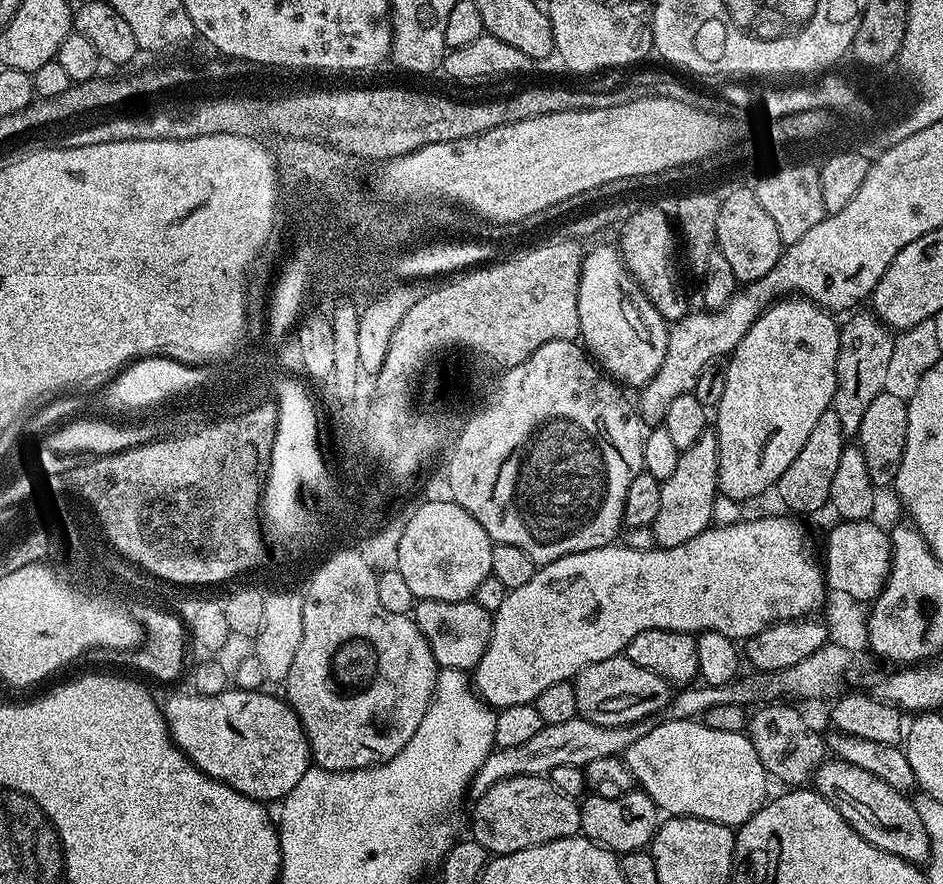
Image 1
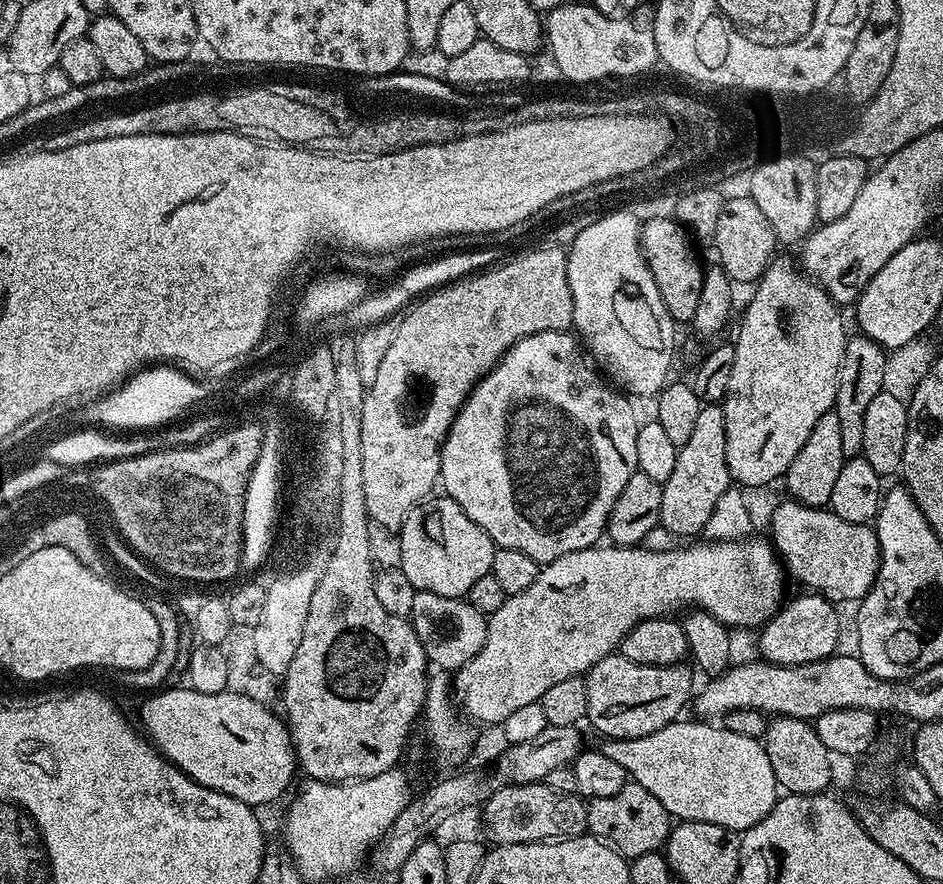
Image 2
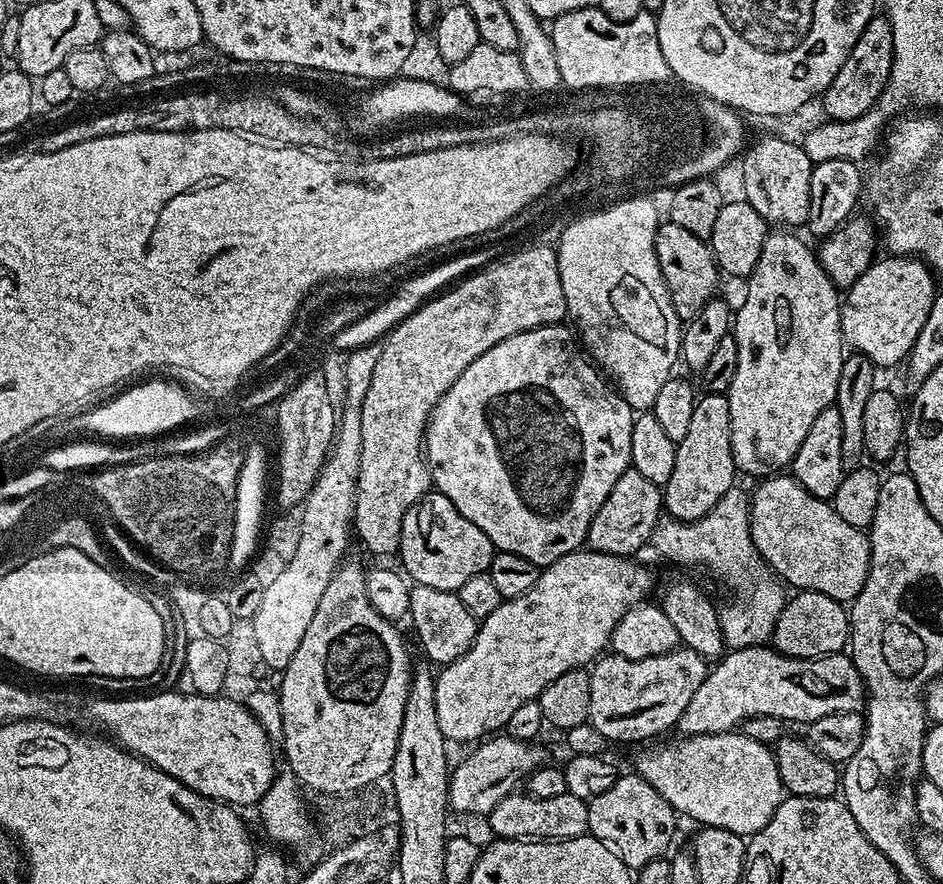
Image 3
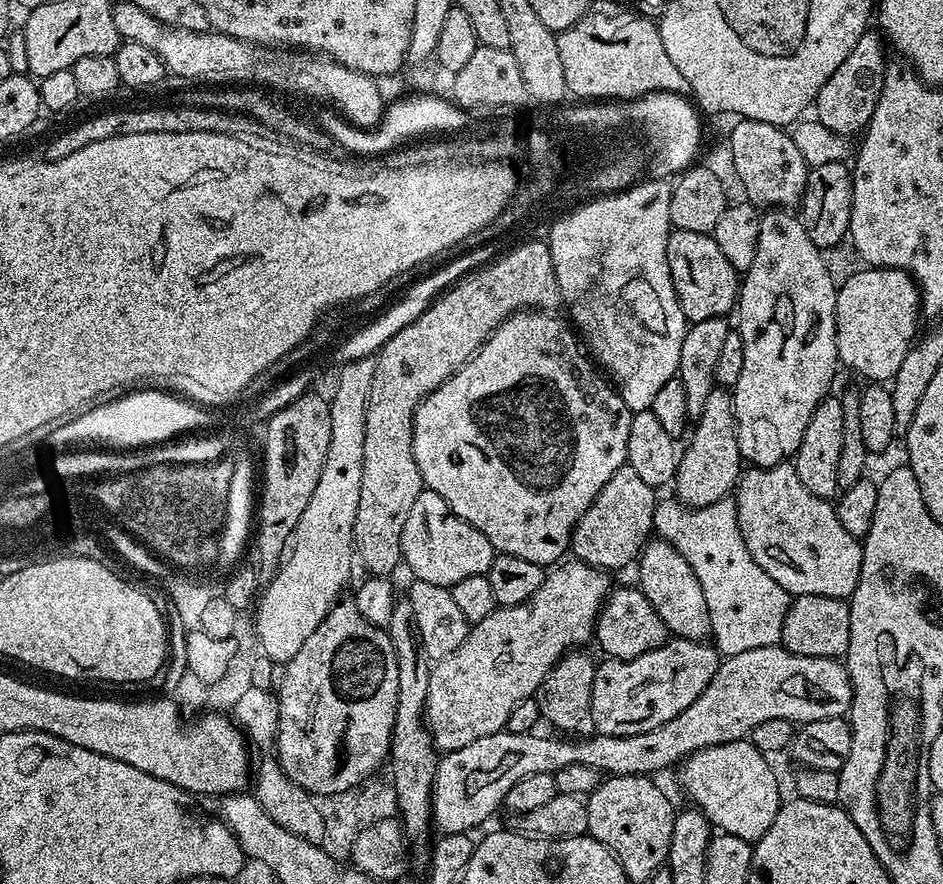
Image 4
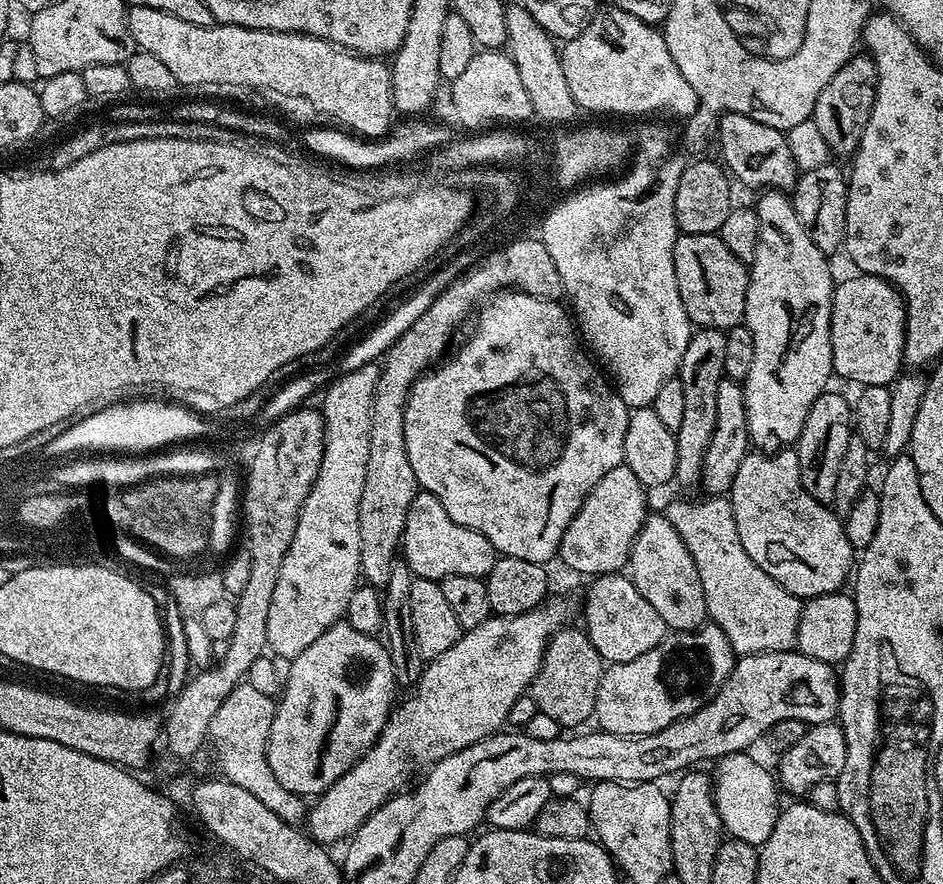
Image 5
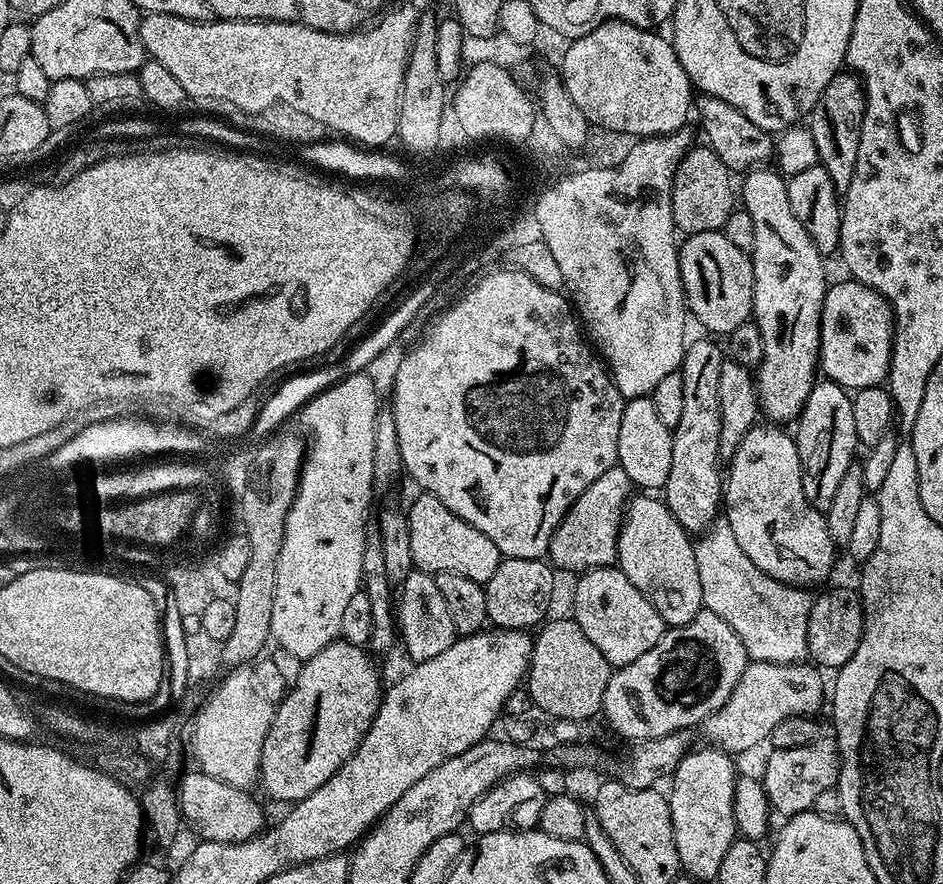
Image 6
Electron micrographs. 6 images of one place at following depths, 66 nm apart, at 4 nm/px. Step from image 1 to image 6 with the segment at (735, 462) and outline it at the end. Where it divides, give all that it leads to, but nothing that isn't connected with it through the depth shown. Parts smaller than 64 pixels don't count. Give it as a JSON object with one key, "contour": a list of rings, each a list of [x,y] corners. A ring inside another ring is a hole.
{"contour":[[[769,168],[751,169],[738,184],[739,203],[741,200],[743,211],[754,218],[754,246],[750,253],[754,270],[752,319],[762,330],[764,343],[764,357],[755,369],[754,379],[761,413],[772,422],[792,422],[804,409],[806,398],[818,380],[820,311],[830,284],[824,281],[825,257],[810,242],[806,226],[790,210],[787,179]]]}

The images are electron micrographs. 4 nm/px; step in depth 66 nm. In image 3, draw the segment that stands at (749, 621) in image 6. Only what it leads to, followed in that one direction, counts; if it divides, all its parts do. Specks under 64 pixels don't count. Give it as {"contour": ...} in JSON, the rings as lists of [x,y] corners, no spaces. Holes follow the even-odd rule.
{"contour":[[[734,486],[726,490],[724,497],[697,520],[675,520],[670,515],[661,515],[650,541],[650,548],[672,564],[717,572],[721,582],[736,595],[718,608],[722,638],[732,650],[767,645],[786,603],[785,585],[756,554],[750,534],[749,507],[749,493],[744,493],[740,486]]]}

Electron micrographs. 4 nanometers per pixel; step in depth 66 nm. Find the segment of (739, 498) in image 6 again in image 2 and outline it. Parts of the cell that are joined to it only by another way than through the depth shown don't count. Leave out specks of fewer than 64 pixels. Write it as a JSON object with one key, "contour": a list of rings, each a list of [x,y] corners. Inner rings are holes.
{"contour":[[[791,498],[784,501],[772,512],[772,536],[770,543],[776,549],[787,571],[792,572],[805,584],[805,589],[815,590],[819,595],[833,602],[853,600],[859,602],[874,586],[880,565],[880,546],[875,527],[871,523],[855,524],[840,520],[827,507],[811,508]]]}

